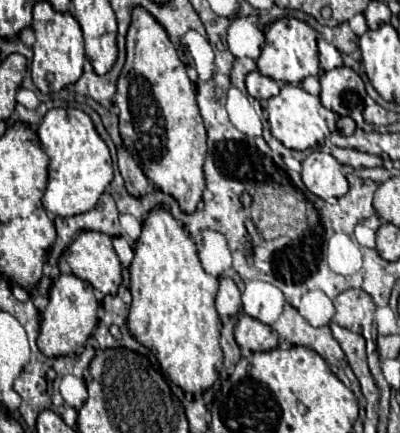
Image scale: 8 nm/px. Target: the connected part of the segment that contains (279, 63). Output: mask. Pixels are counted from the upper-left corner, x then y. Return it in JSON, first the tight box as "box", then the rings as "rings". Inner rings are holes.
{"box":[258,18,320,84],"rings":[[[282,18],[274,22],[266,30],[266,44],[258,58],[258,70],[272,78],[290,84],[300,84],[308,76],[316,76],[320,72],[318,64],[318,46],[316,46],[316,32],[298,18]]]}

